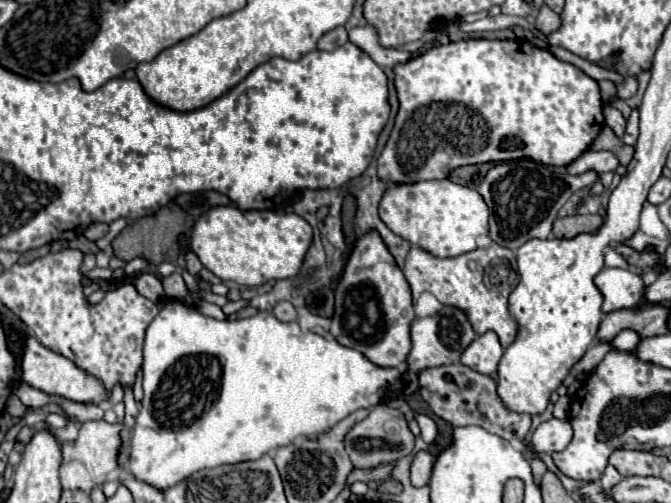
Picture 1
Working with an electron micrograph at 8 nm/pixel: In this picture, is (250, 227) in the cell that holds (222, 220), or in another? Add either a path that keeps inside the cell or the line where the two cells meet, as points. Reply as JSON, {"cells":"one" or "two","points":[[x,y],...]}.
{"cells":"one","points":[[234,228]]}

